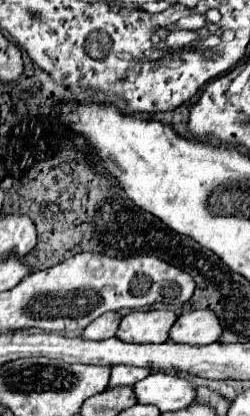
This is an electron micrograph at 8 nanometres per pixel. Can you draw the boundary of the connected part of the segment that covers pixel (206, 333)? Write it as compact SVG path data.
M189 311L183 313L169 331L169 339L175 343L205 345L221 337L221 323L213 311Z

